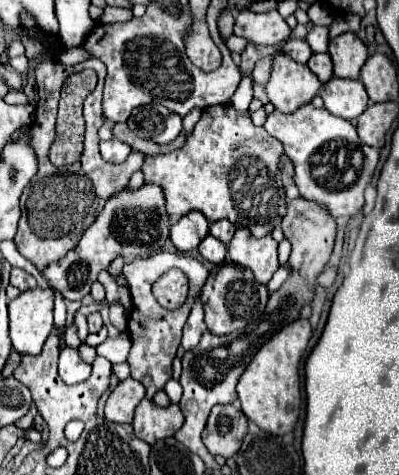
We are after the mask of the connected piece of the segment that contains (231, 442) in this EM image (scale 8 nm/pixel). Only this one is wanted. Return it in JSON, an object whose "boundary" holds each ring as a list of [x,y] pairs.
{"boundary":[[[216,404],[210,412],[202,440],[212,456],[232,458],[248,434],[248,422],[234,404]]]}

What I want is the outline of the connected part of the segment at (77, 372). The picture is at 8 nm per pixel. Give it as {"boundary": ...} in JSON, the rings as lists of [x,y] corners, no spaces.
{"boundary":[[[68,346],[60,353],[60,364],[58,364],[58,372],[60,372],[60,378],[66,382],[66,384],[78,384],[82,380],[86,380],[90,376],[90,370],[92,366],[82,362],[78,349],[72,349]]]}

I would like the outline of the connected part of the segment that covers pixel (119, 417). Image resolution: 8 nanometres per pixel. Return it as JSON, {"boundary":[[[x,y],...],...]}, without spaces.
{"boundary":[[[138,380],[120,382],[106,400],[106,420],[116,424],[130,424],[134,420],[134,408],[144,398],[144,386]]]}

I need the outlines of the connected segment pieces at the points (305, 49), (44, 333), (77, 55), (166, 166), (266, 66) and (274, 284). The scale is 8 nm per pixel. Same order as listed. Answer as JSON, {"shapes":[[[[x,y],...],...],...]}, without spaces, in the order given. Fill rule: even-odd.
{"shapes":[[[[286,40],[284,46],[282,46],[282,50],[284,50],[286,54],[290,54],[290,56],[292,56],[296,62],[300,62],[300,64],[306,64],[308,58],[314,54],[314,52],[310,50],[310,46],[308,46],[306,40]]],[[[34,288],[10,300],[10,338],[18,354],[40,354],[54,328],[54,294]]],[[[81,47],[66,48],[60,52],[60,62],[67,66],[73,66],[91,58],[90,54]]],[[[218,104],[202,112],[184,148],[164,156],[146,156],[142,172],[146,182],[164,188],[170,216],[198,210],[210,222],[230,220],[234,226],[248,228],[256,238],[262,238],[280,226],[286,212],[278,168],[282,154],[282,142],[266,134],[264,126],[254,126],[248,112],[236,112],[230,104]],[[236,178],[240,186],[234,184]]],[[[272,56],[262,58],[262,60],[256,62],[256,68],[250,72],[254,84],[266,84],[268,82],[268,78],[270,78],[270,62],[272,62]]],[[[286,264],[286,266],[282,266],[282,268],[278,268],[278,270],[274,272],[272,280],[266,284],[266,288],[268,288],[270,292],[278,290],[278,288],[284,284],[284,280],[286,280],[286,276],[288,276],[288,274],[290,274],[290,268],[288,268],[288,264]]]]}

